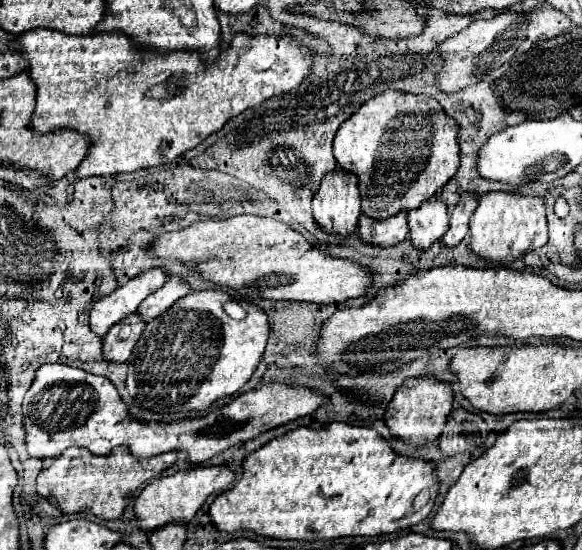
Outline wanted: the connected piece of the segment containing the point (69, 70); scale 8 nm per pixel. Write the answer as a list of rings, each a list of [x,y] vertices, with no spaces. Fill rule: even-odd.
[[[32,29],[28,33],[20,35],[22,41],[22,51],[28,57],[28,71],[38,87],[36,91],[36,111],[32,115],[32,127],[36,127],[36,131],[46,133],[58,127],[70,127],[76,129],[80,133],[86,133],[92,139],[92,147],[86,155],[86,159],[78,165],[76,169],[76,177],[90,177],[90,175],[118,175],[118,173],[132,173],[138,169],[146,169],[146,167],[156,167],[156,165],[164,165],[170,163],[172,159],[184,155],[186,151],[190,151],[192,147],[196,147],[200,141],[204,141],[208,135],[216,133],[230,117],[236,117],[238,113],[242,113],[244,109],[256,107],[262,101],[280,95],[280,93],[288,93],[292,89],[296,89],[312,71],[312,57],[314,51],[308,49],[302,41],[292,39],[292,37],[274,37],[274,33],[262,33],[262,35],[250,35],[250,33],[234,33],[232,41],[222,49],[222,53],[218,55],[218,59],[214,63],[206,63],[200,53],[196,51],[186,51],[186,49],[176,49],[176,51],[168,51],[168,53],[158,53],[158,51],[146,51],[142,47],[134,45],[134,39],[122,31],[106,31],[106,33],[88,33],[88,35],[70,35],[70,33],[56,33],[56,29]]]

